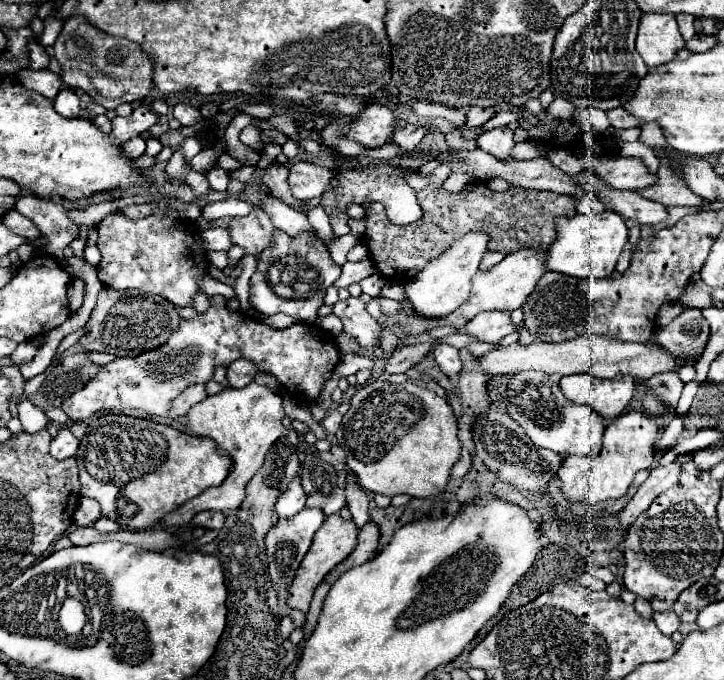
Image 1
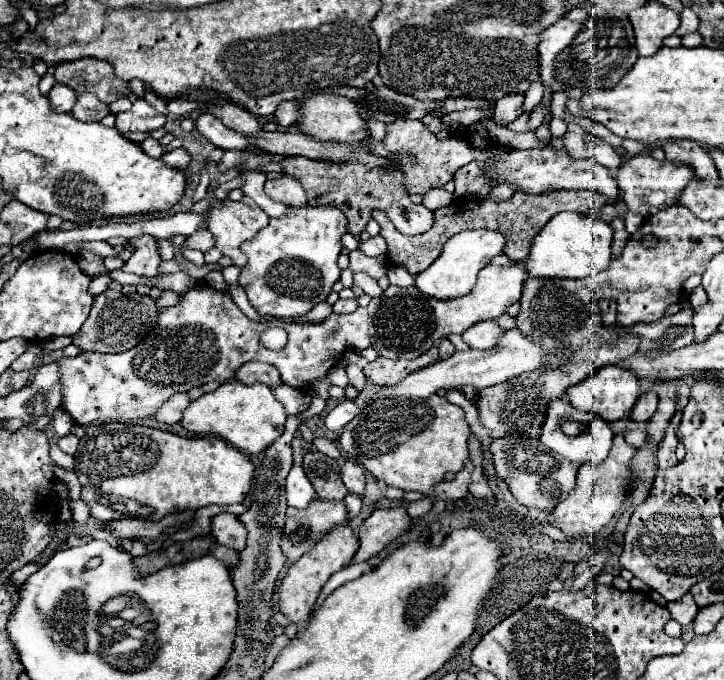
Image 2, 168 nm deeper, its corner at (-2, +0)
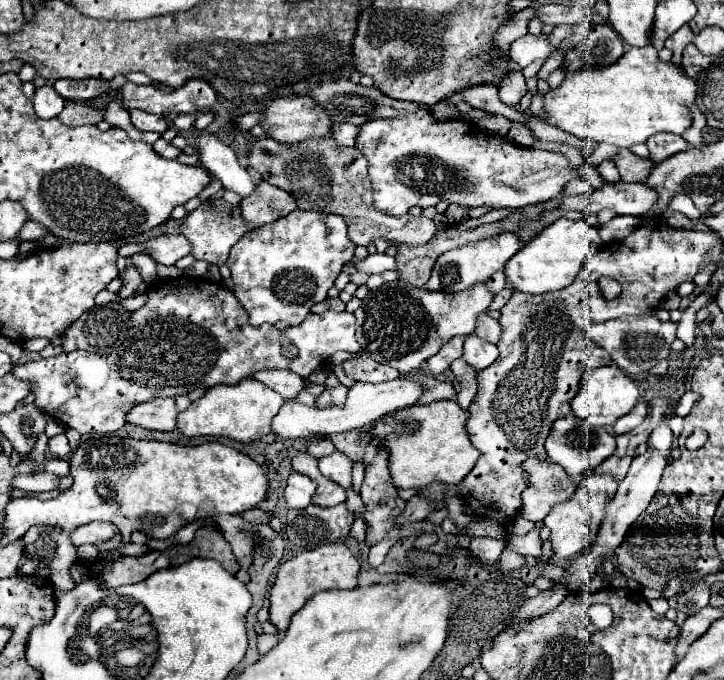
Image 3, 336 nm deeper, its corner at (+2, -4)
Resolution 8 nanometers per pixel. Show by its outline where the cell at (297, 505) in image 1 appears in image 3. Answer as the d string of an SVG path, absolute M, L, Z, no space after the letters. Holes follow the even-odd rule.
M293 471L289 475L289 483L285 489L285 499L287 499L287 507L289 509L303 509L311 503L311 497L315 493L317 485L303 473Z

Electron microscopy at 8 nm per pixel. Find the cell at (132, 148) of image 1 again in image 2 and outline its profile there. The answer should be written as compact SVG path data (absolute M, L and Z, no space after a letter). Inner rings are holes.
M149 137L149 139L141 141L141 143L139 143L139 147L141 147L141 151L143 151L143 153L147 153L147 155L149 155L149 157L153 157L153 159L159 159L159 157L163 155L163 151L165 151L165 147L163 147L157 139L153 139L153 137Z

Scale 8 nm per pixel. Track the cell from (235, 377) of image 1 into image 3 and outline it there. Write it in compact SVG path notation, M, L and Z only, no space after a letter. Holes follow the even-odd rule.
M257 371L253 377L265 383L269 389L277 391L283 399L295 399L297 393L305 387L305 379L293 371Z

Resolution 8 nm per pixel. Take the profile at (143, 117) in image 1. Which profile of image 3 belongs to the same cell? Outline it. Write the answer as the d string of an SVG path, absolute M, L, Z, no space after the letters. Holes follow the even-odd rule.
M131 109L129 115L131 115L131 123L139 131L157 131L157 133L163 133L169 127L167 119L163 115L153 115L153 113L147 113L147 111L141 111L141 109Z

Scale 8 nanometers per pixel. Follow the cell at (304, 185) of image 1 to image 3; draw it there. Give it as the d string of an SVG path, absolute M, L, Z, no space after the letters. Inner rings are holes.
M261 181L249 197L241 199L239 209L249 229L257 229L295 211L297 203L283 189L277 189L271 183Z

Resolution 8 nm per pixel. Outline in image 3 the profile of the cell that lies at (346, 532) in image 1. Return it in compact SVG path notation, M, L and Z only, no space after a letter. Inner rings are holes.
M329 543L317 549L297 553L289 561L285 561L277 571L277 577L271 587L271 595L269 595L269 621L277 627L279 633L283 633L291 617L315 593L327 591L327 589L355 589L359 571L361 571L361 565L345 543Z

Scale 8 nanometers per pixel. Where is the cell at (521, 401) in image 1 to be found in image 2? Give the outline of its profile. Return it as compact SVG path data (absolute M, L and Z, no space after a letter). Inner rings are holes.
M567 397L553 399L547 405L545 421L543 421L543 427L541 427L541 443L545 447L549 447L553 453L563 455L565 459L569 459L573 463L585 463L585 461L601 463L601 461L607 459L607 455L611 451L611 441L613 441L613 431L611 431L609 423L603 421L599 415L593 415L593 413L585 413L585 411L575 409L567 401ZM563 423L577 423L577 433L575 435L567 435L563 431Z

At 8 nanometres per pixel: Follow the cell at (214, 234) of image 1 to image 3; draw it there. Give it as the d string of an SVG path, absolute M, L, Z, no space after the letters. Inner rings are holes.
M159 235L145 243L127 243L119 247L119 257L131 257L135 253L145 253L161 265L175 265L181 257L189 255L189 241L183 235Z

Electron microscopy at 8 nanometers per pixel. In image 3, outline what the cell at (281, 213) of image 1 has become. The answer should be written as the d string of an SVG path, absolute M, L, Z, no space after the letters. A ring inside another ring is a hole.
M199 133L195 141L197 141L197 153L201 165L211 175L215 175L225 189L235 191L241 197L253 193L255 183L251 181L247 169L243 169L237 163L233 147L227 147L217 135L211 133Z

